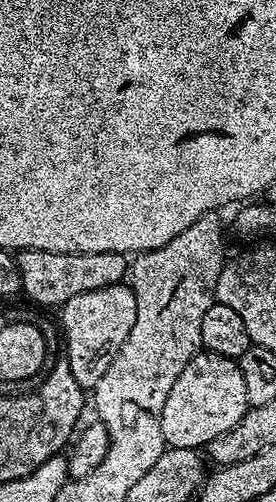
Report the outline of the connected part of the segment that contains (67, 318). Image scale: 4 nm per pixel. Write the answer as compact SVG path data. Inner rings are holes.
M125 283L103 287L95 291L87 291L83 295L75 295L75 299L67 299L67 303L60 306L59 313L61 313L59 325L63 330L63 339L65 335L64 356L71 367L71 375L75 375L82 390L92 390L93 386L99 383L99 379L103 379L107 367L111 367L111 363L119 355L123 343L127 343L127 335L131 335L131 327L135 327L137 318L135 295L132 288Z

